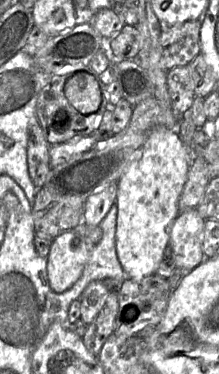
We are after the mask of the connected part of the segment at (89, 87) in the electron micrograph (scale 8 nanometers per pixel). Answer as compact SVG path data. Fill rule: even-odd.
M86 71L73 72L66 79L63 91L69 104L82 115L94 113L100 105L98 82Z

